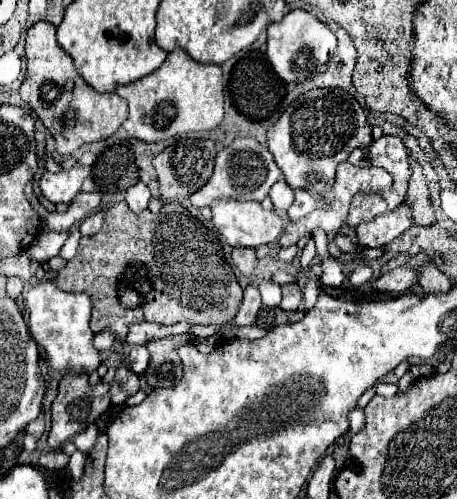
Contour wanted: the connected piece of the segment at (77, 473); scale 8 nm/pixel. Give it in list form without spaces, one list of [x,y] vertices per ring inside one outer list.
[[[76,450],[70,457],[68,468],[70,468],[71,478],[78,481],[83,474],[83,467],[86,456],[81,451]]]

